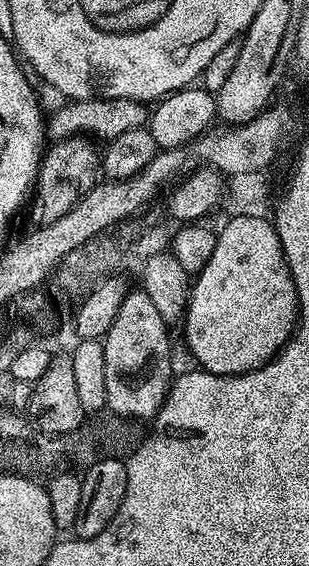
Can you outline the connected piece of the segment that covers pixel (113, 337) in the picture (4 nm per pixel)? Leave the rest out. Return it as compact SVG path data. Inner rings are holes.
M141 290L127 291L124 302L120 302L120 310L116 310L116 318L102 340L104 346L104 386L108 386L106 408L115 416L121 416L135 422L153 421L162 408L166 395L170 392L172 371L170 372L170 336L166 333L168 322L160 318L152 298Z

